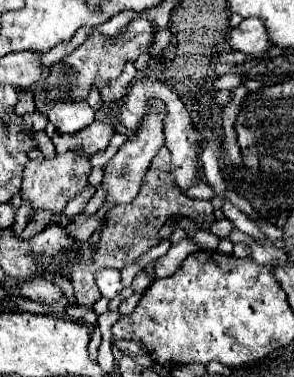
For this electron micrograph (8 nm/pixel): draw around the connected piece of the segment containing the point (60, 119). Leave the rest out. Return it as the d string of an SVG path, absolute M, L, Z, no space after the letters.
M33 91L33 93L35 93L35 105L41 111L45 111L47 119L55 125L59 133L77 133L95 119L95 111L89 107L87 101L83 103L73 103L73 101L43 103L45 91Z

